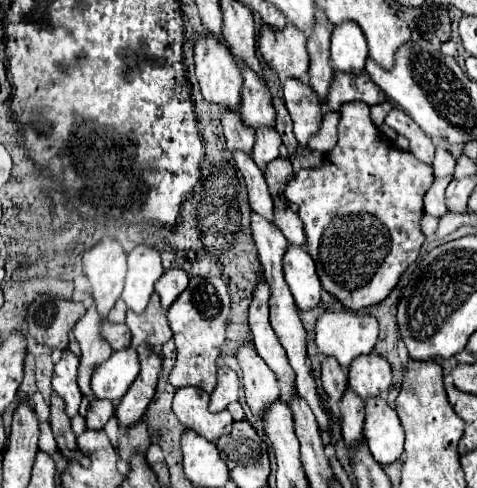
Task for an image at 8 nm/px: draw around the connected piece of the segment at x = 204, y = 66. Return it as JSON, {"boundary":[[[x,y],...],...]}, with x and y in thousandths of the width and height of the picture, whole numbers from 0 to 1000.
{"boundary":[[[438,66],[421,70],[409,86],[409,156],[417,164],[421,189],[430,205],[459,213],[463,221],[497,221],[505,209],[505,135],[480,107],[480,94],[472,82],[455,82],[451,74],[438,74]]]}

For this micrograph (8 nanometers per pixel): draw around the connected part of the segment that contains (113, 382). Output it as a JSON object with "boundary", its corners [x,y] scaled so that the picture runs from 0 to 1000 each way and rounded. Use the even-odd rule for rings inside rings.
{"boundary":[[[258,713],[233,725],[233,734],[208,746],[191,775],[191,799],[199,816],[224,816],[249,824],[291,766],[291,730],[283,713]]]}

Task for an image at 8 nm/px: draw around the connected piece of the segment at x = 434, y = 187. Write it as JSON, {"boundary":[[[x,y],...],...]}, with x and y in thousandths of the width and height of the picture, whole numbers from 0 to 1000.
{"boundary":[[[950,361],[912,365],[912,373],[904,377],[904,385],[891,398],[891,439],[904,439],[904,443],[920,447],[925,439],[937,434],[937,422],[933,422],[933,385],[937,385],[937,377],[945,369],[950,369]]]}

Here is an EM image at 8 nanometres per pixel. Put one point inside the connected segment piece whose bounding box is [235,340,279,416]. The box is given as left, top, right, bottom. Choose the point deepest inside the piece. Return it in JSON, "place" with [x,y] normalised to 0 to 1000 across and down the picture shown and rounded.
{"place":[545,785]}

